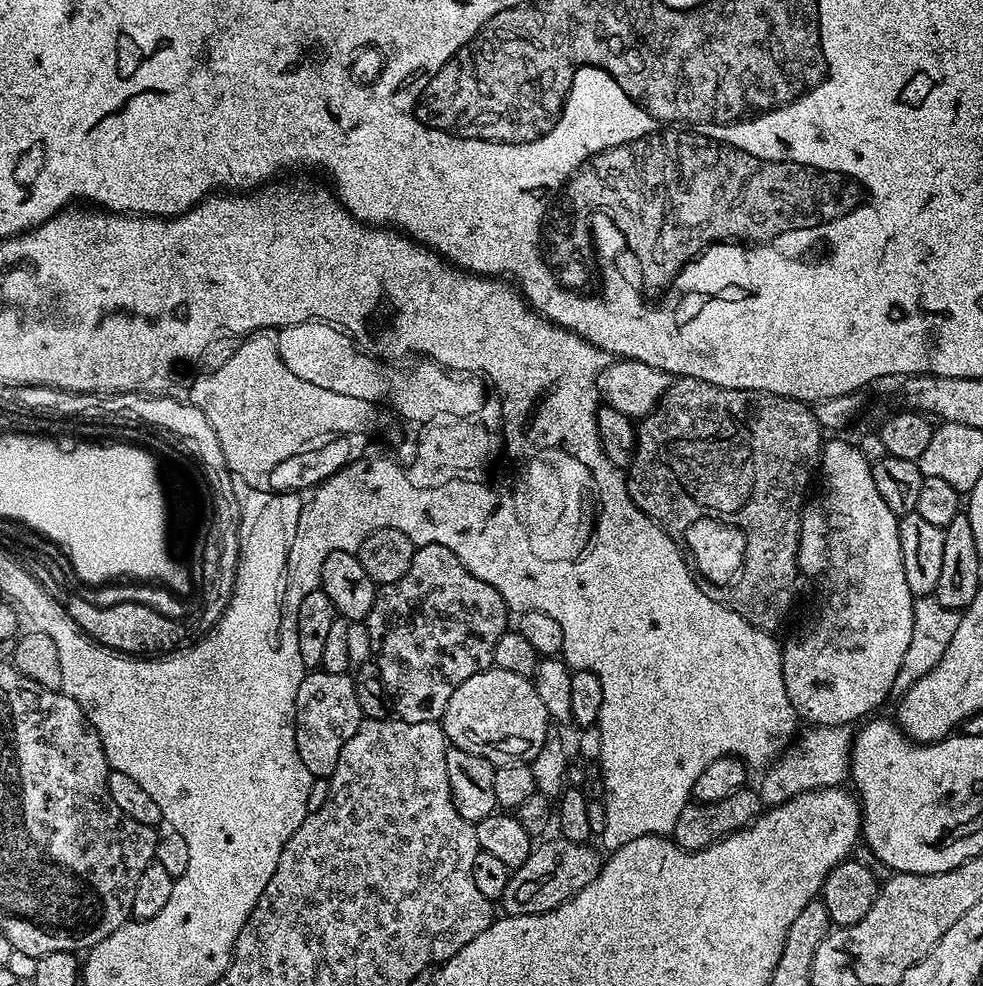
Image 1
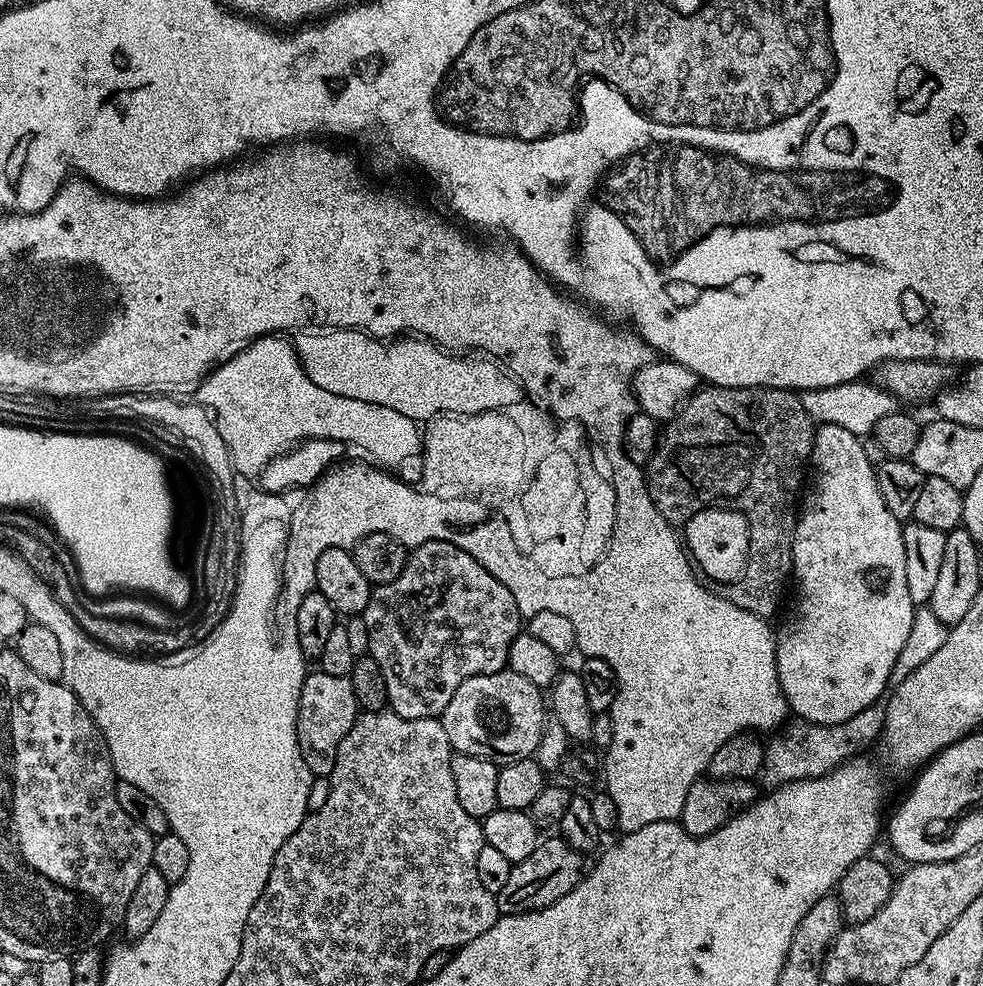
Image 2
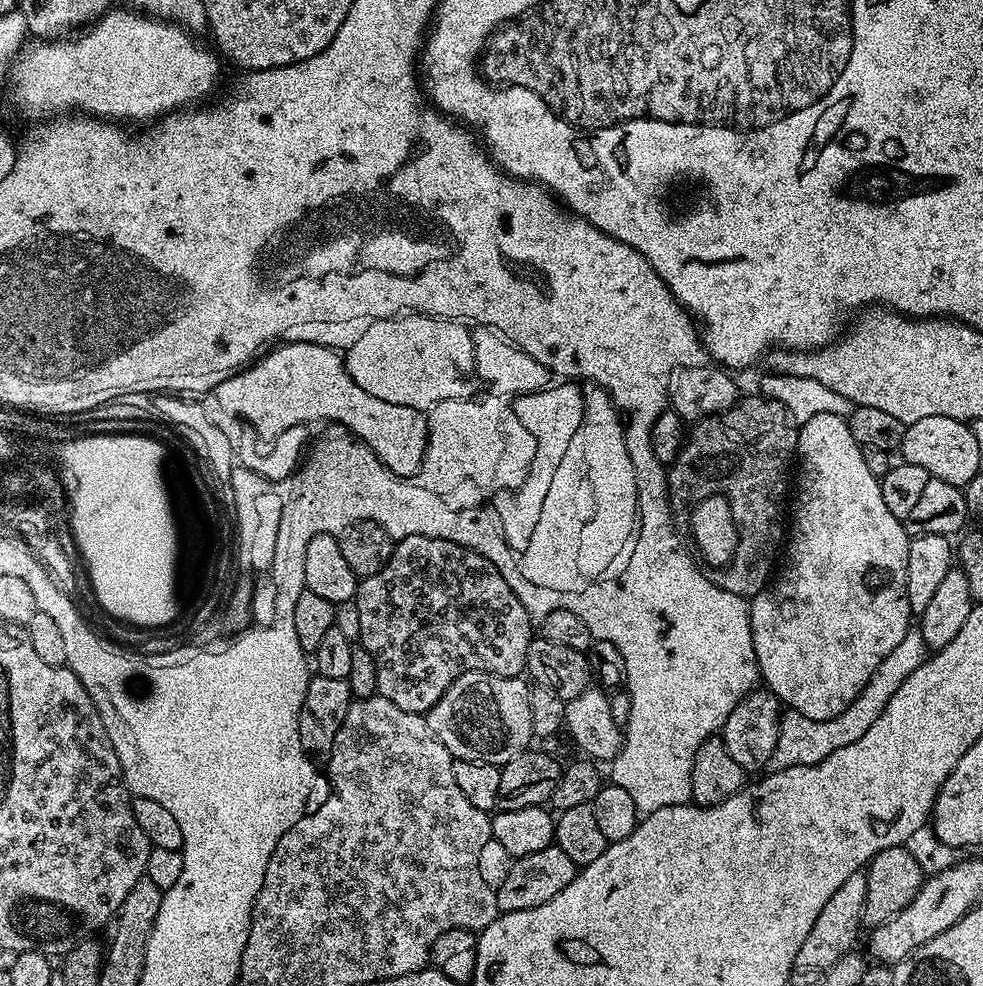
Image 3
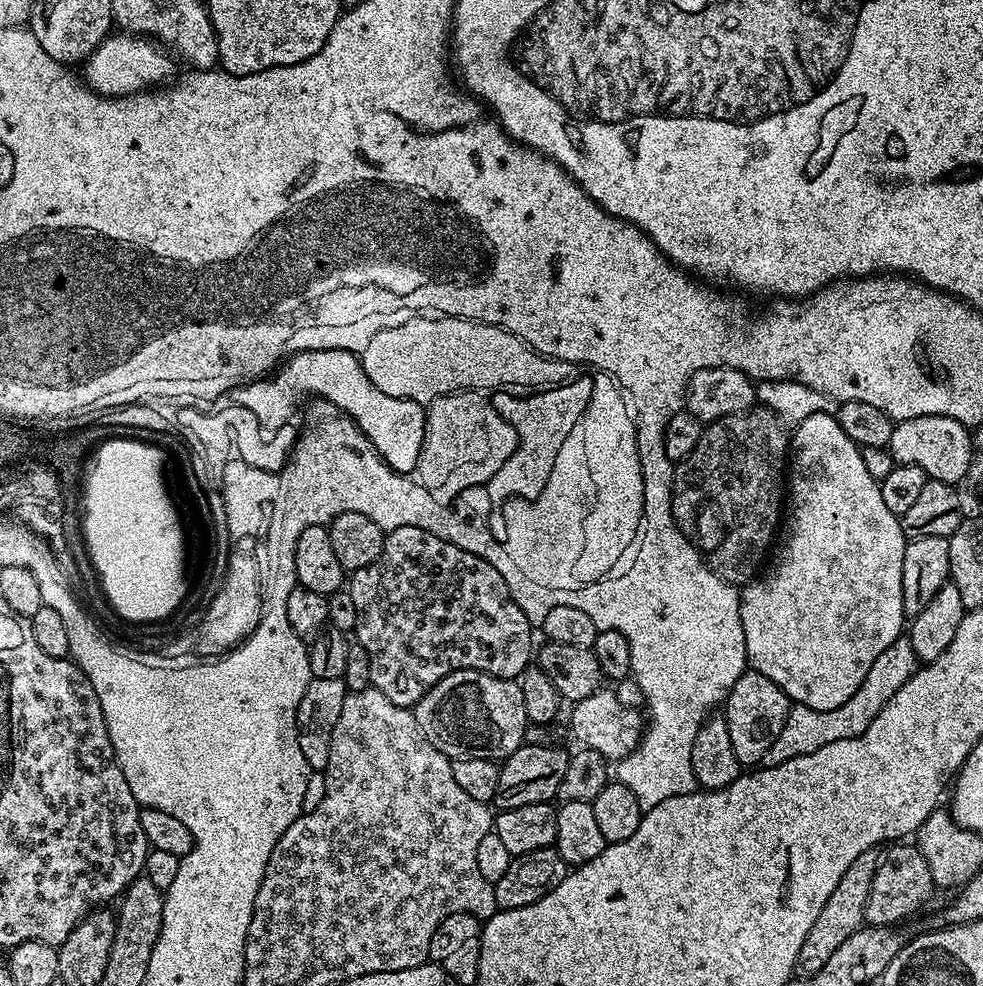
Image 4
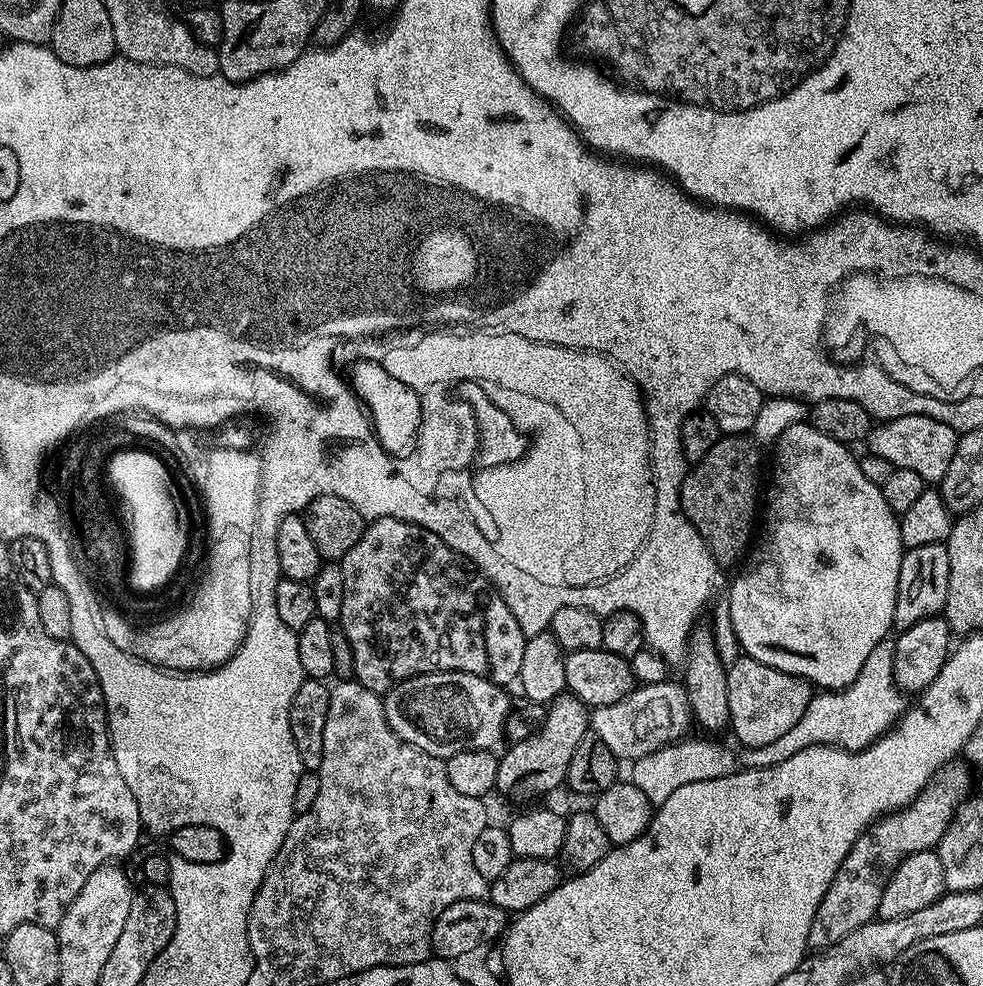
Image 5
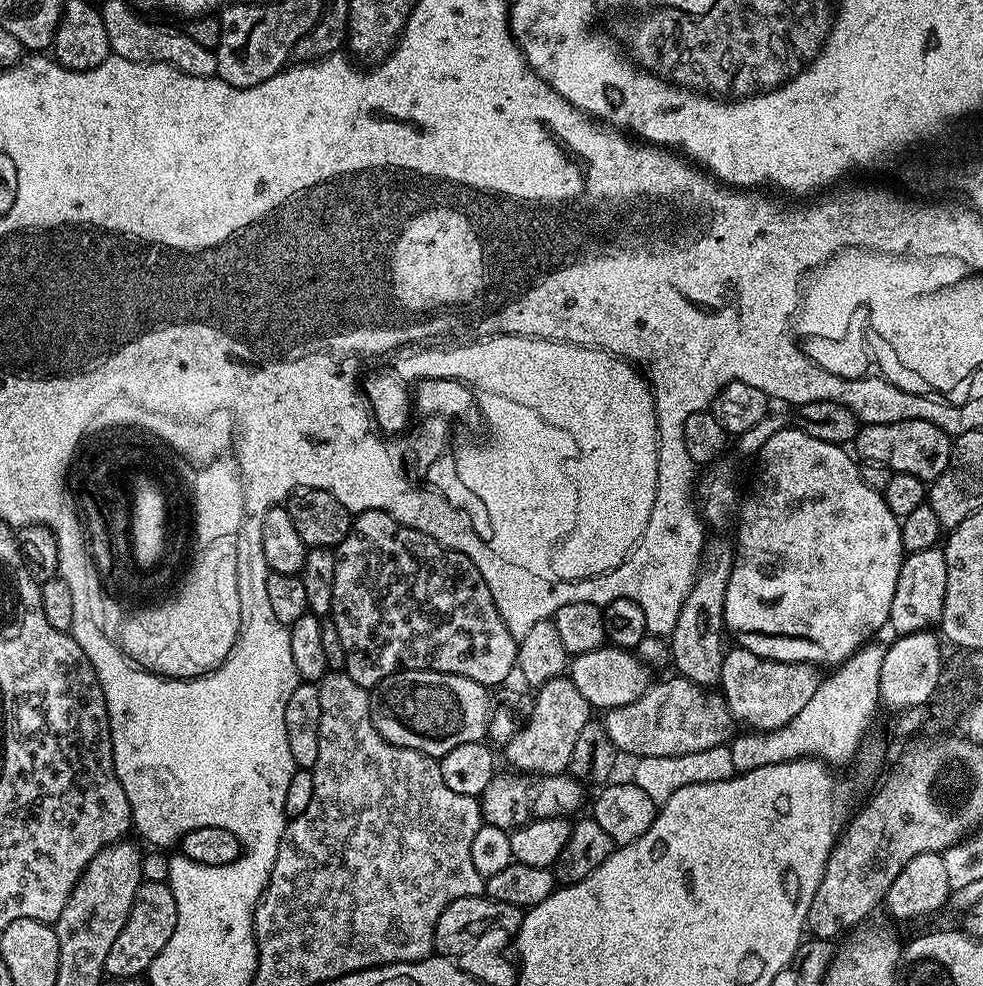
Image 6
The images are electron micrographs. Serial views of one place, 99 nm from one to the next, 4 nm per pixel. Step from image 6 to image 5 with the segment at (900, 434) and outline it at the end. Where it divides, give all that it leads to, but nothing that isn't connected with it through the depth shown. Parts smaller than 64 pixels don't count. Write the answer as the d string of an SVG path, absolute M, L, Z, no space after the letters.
M897 416L879 426L870 433L871 451L886 458L893 468L909 468L914 474L922 474L926 482L939 482L944 479L946 470L956 453L957 429L934 416Z

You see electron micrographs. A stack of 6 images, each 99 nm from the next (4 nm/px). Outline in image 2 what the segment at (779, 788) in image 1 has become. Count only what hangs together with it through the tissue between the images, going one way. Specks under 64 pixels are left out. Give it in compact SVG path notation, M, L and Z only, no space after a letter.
M877 702L854 714L841 724L815 724L809 720L792 718L779 729L764 750L762 780L768 786L788 784L791 780L808 780L812 776L824 776L837 765L857 755L856 752L867 740L872 740L884 731L884 704Z

